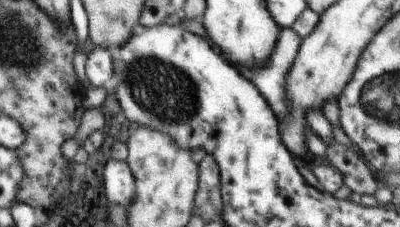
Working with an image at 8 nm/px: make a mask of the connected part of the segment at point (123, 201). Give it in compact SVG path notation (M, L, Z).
M114 158L108 160L103 168L103 184L109 204L128 209L135 192L134 175L128 163Z

